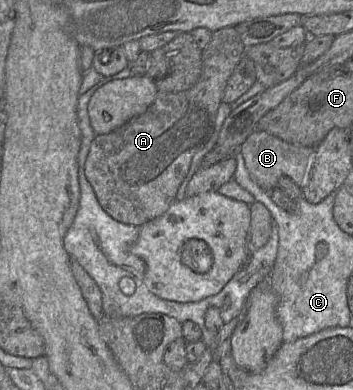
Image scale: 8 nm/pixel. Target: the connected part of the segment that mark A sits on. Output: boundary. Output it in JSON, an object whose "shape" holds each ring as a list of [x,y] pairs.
{"shape":[[[234,27],[212,32],[210,42],[202,50],[200,77],[191,88],[178,93],[157,92],[153,103],[143,114],[115,131],[93,139],[84,163],[84,174],[100,206],[114,220],[140,227],[168,210],[189,171],[193,156],[197,152],[206,155],[216,145],[219,134],[215,130],[217,110],[227,81],[244,57],[246,48]]]}

